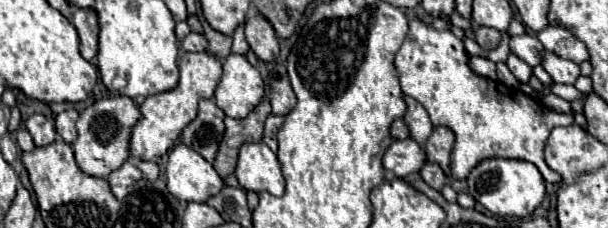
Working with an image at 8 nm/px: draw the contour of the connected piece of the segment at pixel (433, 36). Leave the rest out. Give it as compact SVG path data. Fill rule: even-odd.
M411 20L409 32L401 44L401 48L395 54L395 72L401 84L401 90L415 98L429 114L433 126L447 126L455 134L455 144L451 150L451 178L465 180L469 172L485 158L517 158L527 160L539 168L543 178L547 182L561 182L561 176L553 172L545 160L543 160L543 146L549 138L551 130L555 126L569 126L575 124L573 114L561 114L555 110L549 110L541 100L527 96L519 88L509 88L501 84L499 80L489 80L485 76L475 74L469 68L467 52L463 42L451 32L451 30L437 30L431 24L425 24L423 20Z

